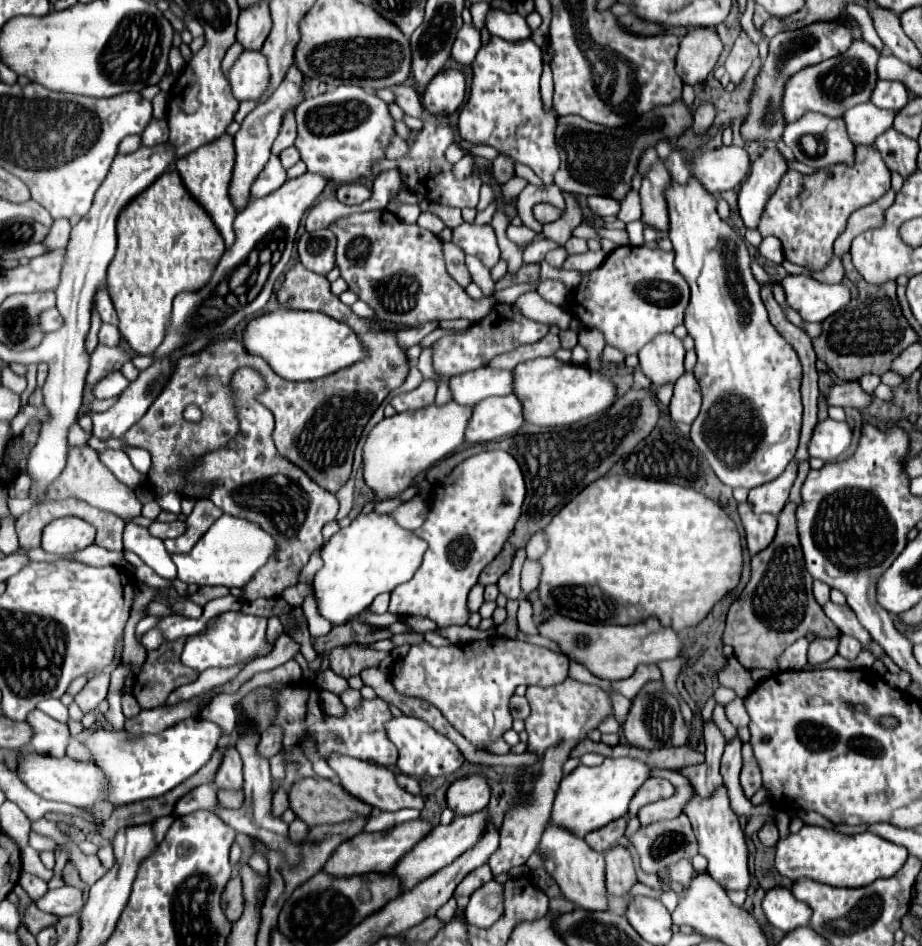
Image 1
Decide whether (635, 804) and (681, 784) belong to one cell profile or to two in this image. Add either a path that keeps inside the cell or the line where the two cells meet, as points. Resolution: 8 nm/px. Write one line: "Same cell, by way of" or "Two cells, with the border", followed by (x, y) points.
Two cells, with the border (637, 815), (642, 807), (656, 801), (661, 801), (673, 797), (676, 794), (676, 788), (673, 782), (671, 782), (669, 779), (659, 777)

